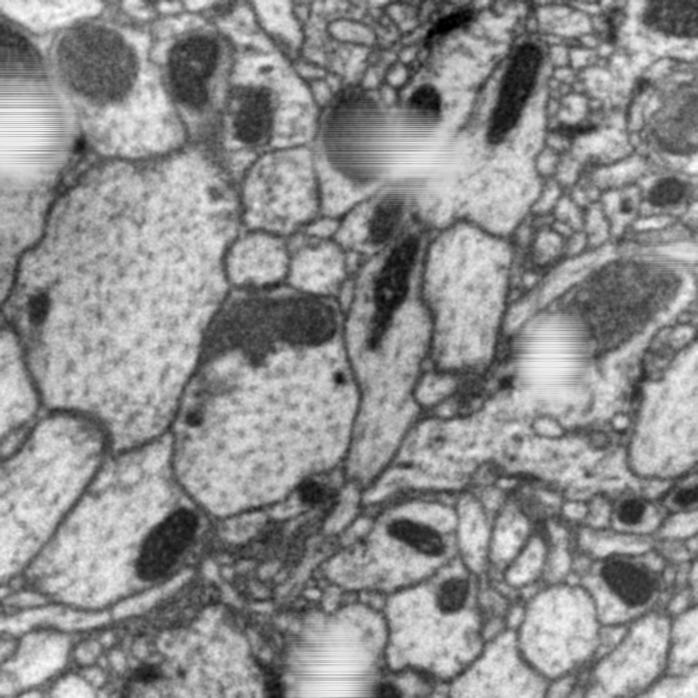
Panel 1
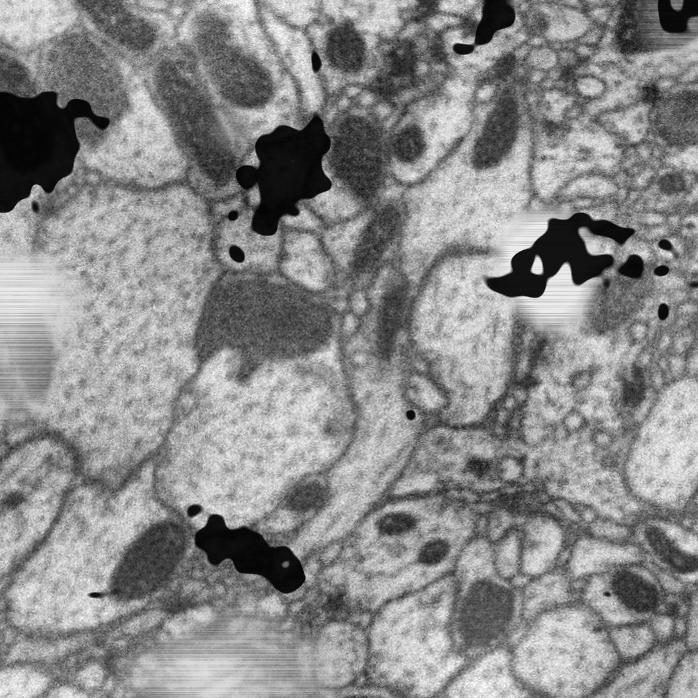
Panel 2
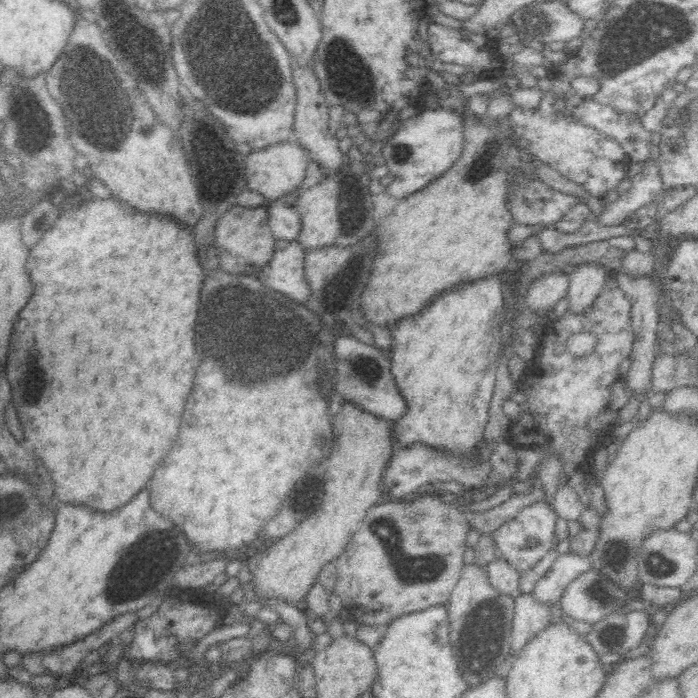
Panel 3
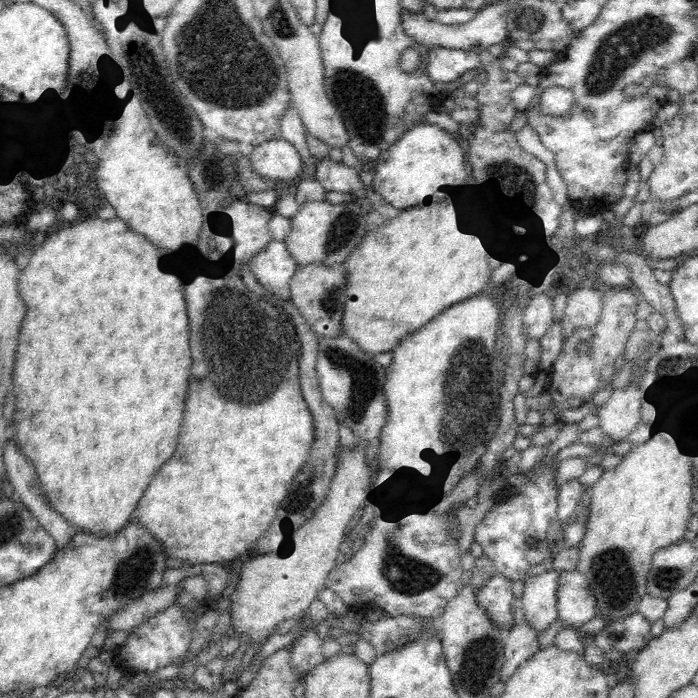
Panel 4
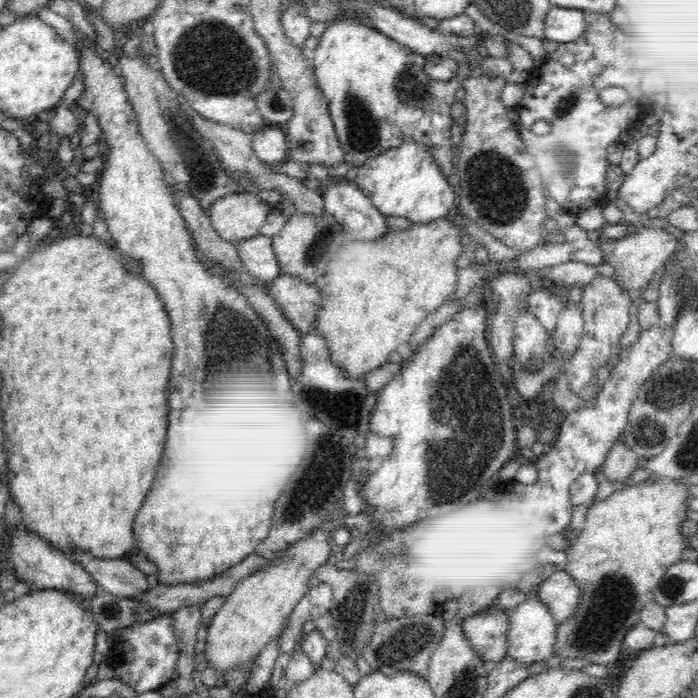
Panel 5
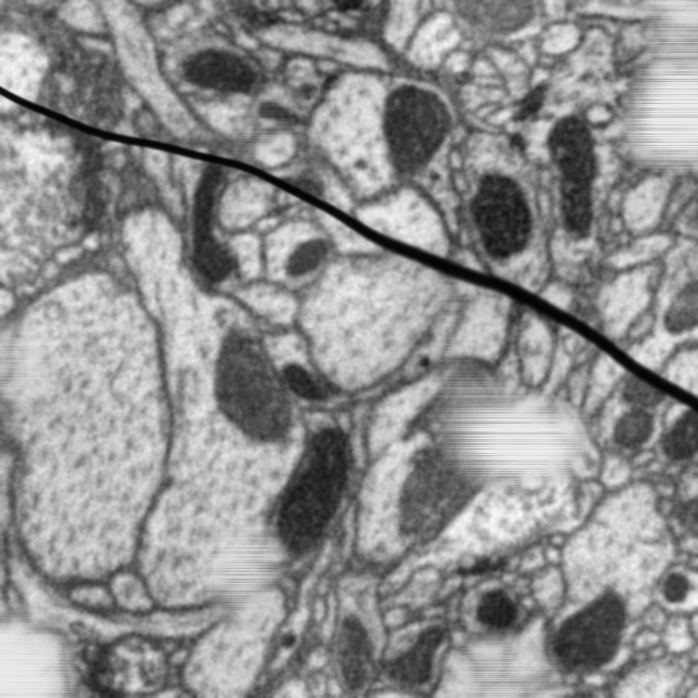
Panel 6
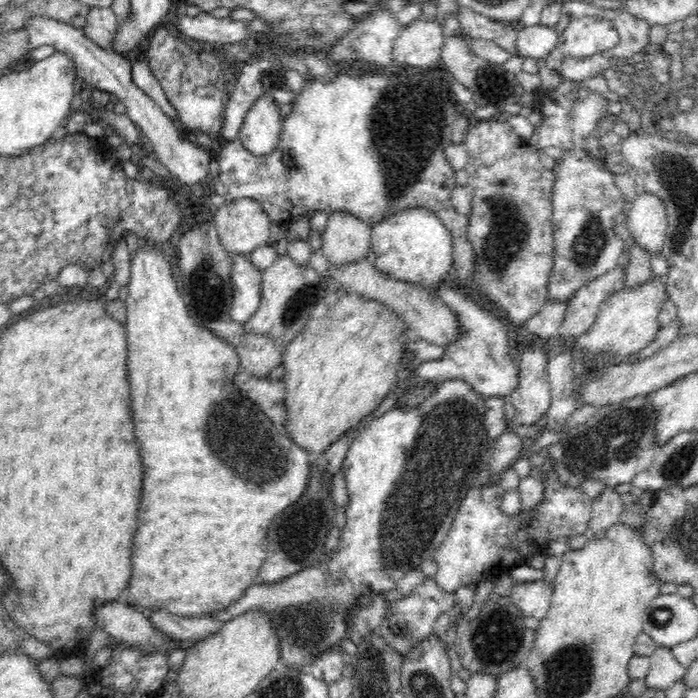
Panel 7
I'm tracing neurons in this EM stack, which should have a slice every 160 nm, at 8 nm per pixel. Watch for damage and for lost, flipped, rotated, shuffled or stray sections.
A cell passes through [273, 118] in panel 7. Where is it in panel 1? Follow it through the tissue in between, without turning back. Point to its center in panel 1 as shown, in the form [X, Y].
[280, 194]

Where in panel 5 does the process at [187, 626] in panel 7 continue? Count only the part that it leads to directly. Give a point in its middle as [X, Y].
[119, 577]

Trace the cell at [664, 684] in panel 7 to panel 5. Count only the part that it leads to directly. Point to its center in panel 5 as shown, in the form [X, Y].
[682, 618]

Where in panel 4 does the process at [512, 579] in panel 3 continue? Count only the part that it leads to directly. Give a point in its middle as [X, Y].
[497, 597]

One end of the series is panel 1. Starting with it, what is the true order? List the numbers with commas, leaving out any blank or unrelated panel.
1, 2, 3, 4, 5, 6, 7

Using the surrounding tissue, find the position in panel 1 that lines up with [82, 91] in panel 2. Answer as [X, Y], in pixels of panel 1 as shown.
[92, 89]

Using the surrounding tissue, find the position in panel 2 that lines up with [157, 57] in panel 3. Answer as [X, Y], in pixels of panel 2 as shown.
[147, 56]

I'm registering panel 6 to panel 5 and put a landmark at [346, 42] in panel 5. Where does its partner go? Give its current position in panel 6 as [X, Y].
[353, 65]

